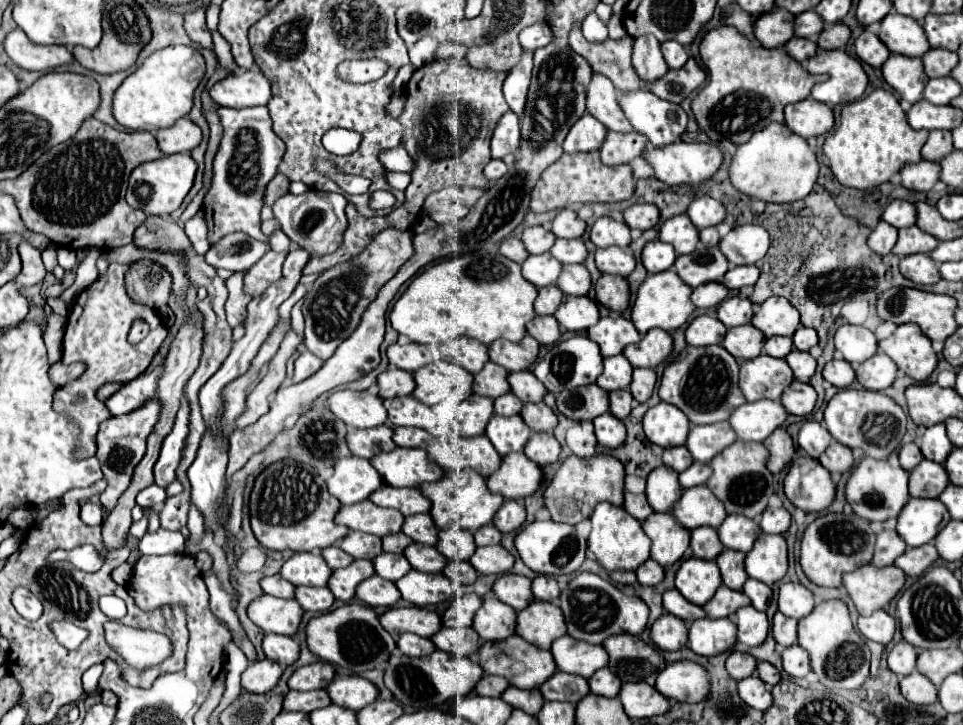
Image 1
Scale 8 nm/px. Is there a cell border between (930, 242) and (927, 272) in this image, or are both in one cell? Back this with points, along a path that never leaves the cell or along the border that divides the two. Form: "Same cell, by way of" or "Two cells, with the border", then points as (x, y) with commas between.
Two cells, with the border (898, 259), (911, 256), (912, 254), (929, 254)

